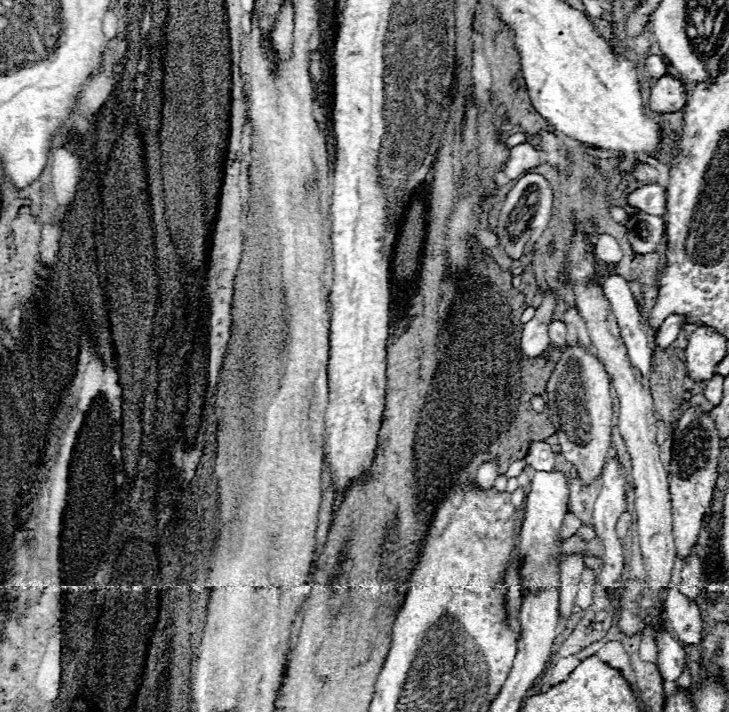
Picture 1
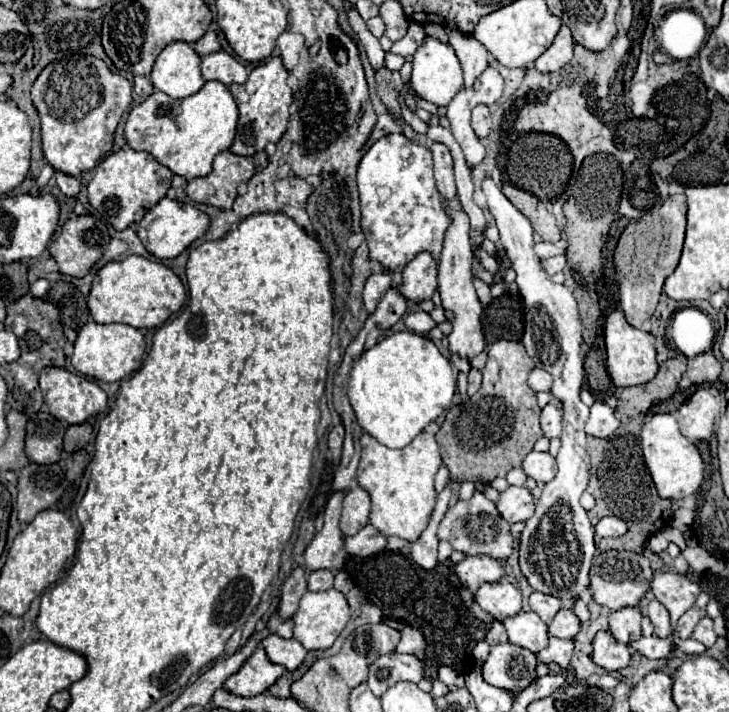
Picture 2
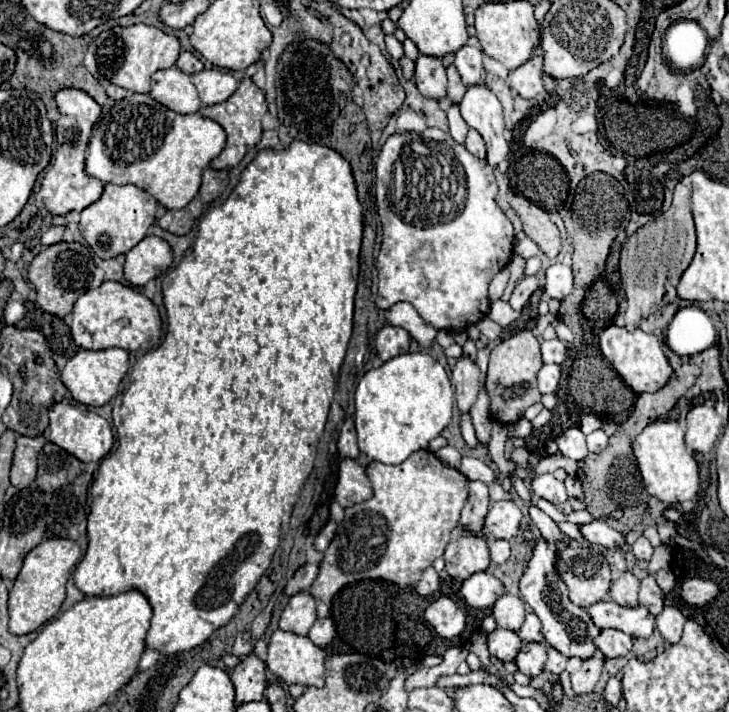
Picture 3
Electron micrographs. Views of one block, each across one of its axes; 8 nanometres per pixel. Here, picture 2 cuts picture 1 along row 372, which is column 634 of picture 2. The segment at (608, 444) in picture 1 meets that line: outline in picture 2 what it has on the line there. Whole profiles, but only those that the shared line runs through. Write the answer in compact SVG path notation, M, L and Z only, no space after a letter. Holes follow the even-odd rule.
M604 552L594 556L592 560L592 568L590 568L590 584L592 584L592 598L602 604L608 606L610 610L620 610L626 606L638 606L640 600L646 596L646 592L650 590L650 582L652 582L652 568L650 568L650 560L642 554L636 552Z

